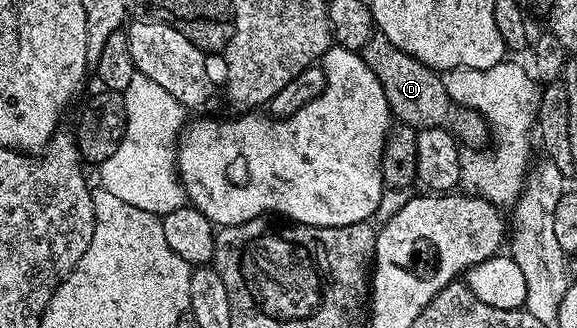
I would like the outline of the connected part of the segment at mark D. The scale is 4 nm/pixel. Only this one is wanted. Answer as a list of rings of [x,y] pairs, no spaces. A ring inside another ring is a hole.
[[[376,33],[365,45],[361,52],[365,65],[373,69],[373,77],[381,81],[381,89],[385,89],[387,104],[392,116],[398,122],[416,129],[425,127],[450,128],[451,118],[455,115],[455,127],[453,134],[460,144],[467,149],[483,149],[488,146],[489,128],[478,111],[468,111],[466,107],[457,106],[449,97],[449,93],[443,84],[443,76],[434,71],[432,67],[426,67],[417,57],[409,57],[389,37]]]

